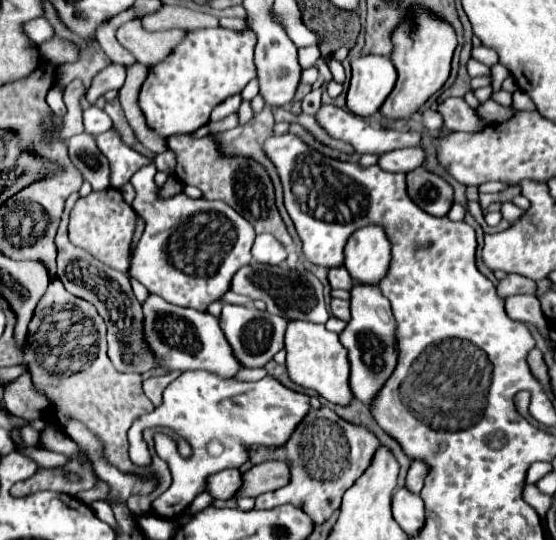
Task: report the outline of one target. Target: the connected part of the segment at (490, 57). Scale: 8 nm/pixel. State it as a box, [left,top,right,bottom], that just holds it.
[472,46,498,66]

